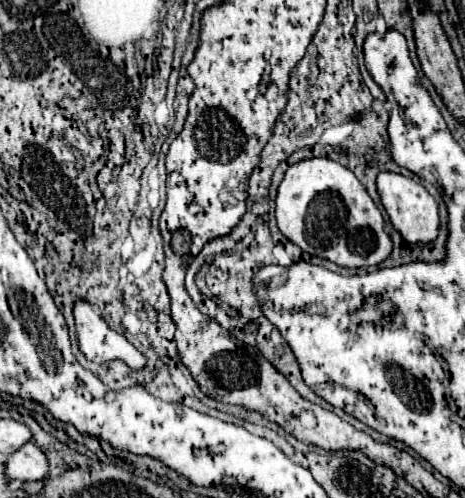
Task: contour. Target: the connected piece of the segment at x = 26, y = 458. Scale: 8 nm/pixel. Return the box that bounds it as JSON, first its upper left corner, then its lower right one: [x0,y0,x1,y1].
[5,442,47,482]

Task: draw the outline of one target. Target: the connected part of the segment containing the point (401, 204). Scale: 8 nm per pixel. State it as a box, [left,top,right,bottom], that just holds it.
[377,172,439,244]

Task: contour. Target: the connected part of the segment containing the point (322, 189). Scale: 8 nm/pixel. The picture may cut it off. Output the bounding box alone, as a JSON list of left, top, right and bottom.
[275,158,391,268]

